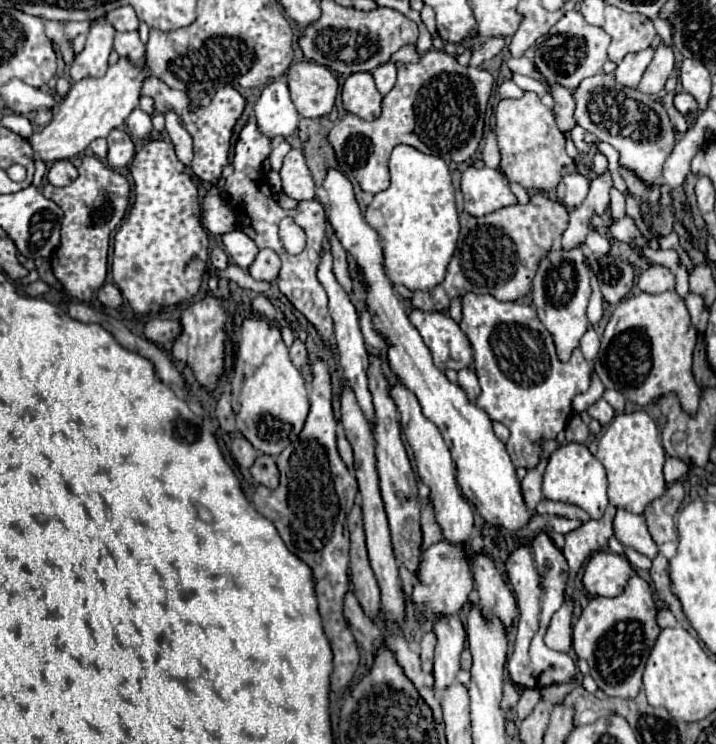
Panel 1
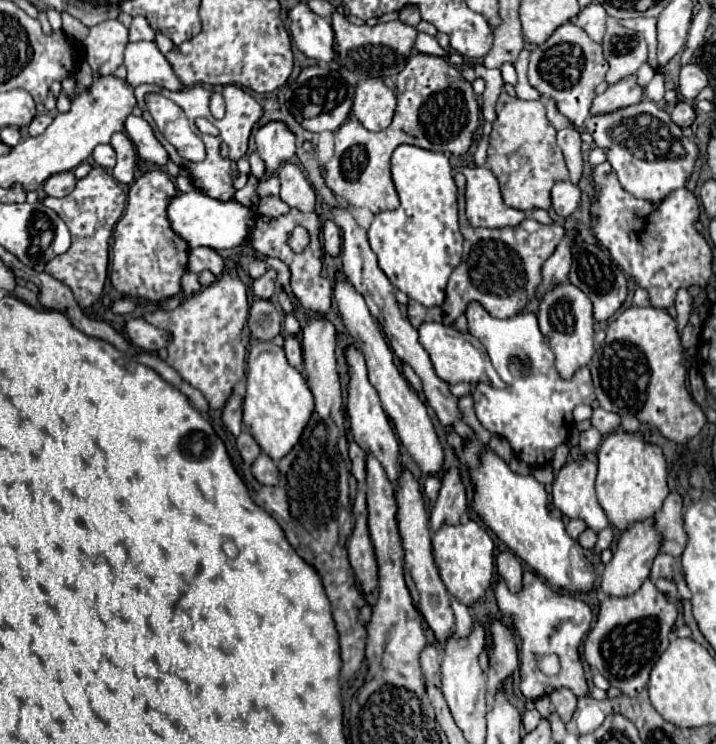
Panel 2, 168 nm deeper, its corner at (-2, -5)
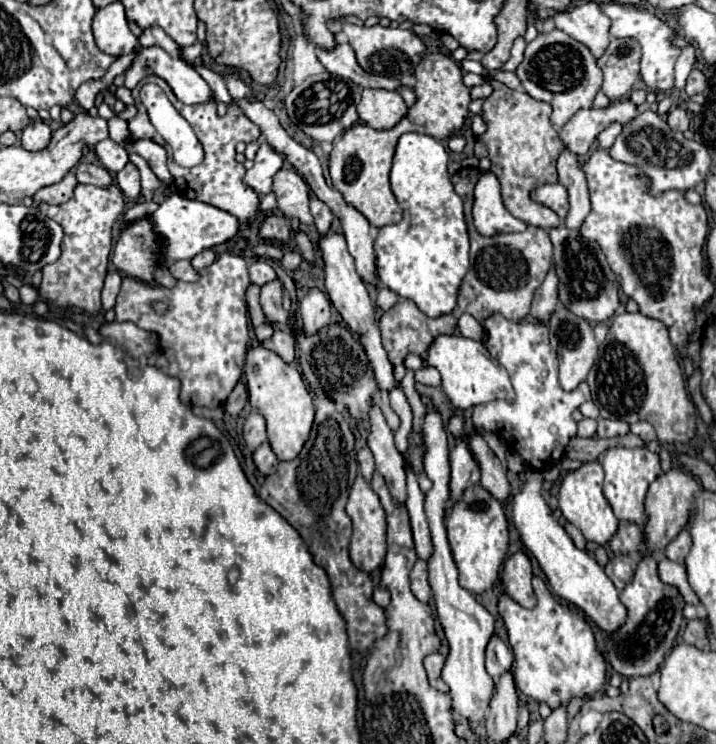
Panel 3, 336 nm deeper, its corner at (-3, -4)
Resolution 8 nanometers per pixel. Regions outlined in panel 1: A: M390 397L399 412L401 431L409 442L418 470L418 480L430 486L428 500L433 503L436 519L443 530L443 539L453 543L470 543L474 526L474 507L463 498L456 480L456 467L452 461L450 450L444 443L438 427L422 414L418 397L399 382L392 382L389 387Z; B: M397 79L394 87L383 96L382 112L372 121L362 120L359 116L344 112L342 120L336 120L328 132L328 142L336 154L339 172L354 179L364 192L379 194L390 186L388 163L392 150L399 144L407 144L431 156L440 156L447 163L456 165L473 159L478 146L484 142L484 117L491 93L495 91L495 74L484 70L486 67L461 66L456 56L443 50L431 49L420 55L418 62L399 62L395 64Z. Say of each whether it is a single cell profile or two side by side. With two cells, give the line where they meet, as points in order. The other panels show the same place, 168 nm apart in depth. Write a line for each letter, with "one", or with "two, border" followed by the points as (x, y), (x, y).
A: one
B: one

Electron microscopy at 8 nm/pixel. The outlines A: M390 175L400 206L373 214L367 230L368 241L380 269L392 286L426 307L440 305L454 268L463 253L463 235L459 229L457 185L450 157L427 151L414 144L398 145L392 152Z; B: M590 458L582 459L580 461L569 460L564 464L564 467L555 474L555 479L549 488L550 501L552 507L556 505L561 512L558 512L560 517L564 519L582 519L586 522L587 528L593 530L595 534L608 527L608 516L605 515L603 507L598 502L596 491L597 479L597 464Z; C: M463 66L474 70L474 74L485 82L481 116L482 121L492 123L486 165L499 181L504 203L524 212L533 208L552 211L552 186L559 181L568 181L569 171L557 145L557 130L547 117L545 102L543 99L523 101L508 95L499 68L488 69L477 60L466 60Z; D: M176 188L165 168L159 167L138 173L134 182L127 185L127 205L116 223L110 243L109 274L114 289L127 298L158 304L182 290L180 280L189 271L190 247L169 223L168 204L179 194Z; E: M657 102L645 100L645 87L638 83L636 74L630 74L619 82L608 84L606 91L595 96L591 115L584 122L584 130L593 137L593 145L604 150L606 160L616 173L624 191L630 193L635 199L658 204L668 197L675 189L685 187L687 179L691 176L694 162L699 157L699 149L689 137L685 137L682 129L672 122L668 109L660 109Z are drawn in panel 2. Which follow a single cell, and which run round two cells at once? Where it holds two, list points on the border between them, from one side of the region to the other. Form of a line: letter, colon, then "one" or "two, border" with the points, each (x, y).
A: one
B: one
C: two, border (503, 89), (495, 103), (496, 117), (493, 124)
D: one
E: two, border (644, 100), (622, 106), (607, 113), (591, 114)

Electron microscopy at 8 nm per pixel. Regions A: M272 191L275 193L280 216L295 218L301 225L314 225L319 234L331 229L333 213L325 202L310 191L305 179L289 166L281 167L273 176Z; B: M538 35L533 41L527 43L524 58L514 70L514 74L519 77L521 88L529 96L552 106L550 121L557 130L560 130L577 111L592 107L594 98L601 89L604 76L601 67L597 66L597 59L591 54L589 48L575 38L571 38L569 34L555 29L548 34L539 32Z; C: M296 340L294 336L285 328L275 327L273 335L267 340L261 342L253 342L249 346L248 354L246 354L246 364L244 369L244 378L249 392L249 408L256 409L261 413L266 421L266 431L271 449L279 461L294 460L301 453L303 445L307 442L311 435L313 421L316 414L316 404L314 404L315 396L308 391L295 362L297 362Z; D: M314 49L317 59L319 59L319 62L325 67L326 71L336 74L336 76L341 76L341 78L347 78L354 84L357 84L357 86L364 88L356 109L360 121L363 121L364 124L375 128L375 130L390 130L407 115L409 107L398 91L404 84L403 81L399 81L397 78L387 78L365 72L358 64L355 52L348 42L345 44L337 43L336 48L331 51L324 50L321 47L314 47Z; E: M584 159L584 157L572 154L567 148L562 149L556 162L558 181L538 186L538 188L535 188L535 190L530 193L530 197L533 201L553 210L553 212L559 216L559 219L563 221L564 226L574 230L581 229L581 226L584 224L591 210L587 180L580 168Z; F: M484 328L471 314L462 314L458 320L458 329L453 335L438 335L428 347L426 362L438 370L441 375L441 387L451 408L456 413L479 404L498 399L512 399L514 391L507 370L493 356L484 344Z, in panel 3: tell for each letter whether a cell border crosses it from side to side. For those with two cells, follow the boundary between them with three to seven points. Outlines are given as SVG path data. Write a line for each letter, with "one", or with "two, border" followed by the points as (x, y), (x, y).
A: two, border (311, 192), (309, 194), (308, 208), (314, 224)
B: one
C: two, border (256, 342), (274, 351), (286, 363), (294, 364)
D: two, border (364, 89), (374, 87), (397, 91)
E: two, border (557, 181), (566, 190), (569, 206), (563, 221)
F: two, border (456, 332), (464, 337), (483, 341)

